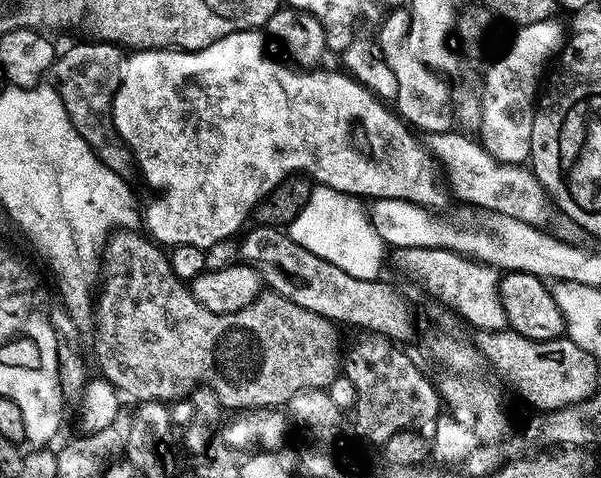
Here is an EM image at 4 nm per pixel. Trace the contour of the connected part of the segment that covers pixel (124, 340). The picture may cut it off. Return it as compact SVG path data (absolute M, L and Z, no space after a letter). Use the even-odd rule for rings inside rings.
M136 230L113 231L106 249L106 275L102 280L102 287L98 292L96 301L96 314L94 317L94 335L91 337L92 348L96 351L96 362L100 366L99 375L109 380L116 387L117 393L125 397L133 396L136 402L175 402L191 397L196 388L209 387L217 395L218 402L225 409L243 410L246 408L274 408L284 406L302 391L312 389L327 389L334 382L342 368L342 349L340 350L341 329L333 320L327 320L322 314L312 310L303 309L290 298L271 290L261 291L254 302L237 312L211 312L206 306L199 304L192 297L189 285L179 280L170 266L167 255L162 251L161 245L153 242L147 235Z

